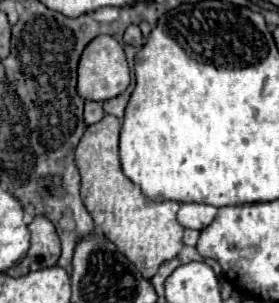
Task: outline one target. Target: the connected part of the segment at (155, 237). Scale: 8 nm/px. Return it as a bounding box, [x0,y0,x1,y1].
[74,116,184,278]

